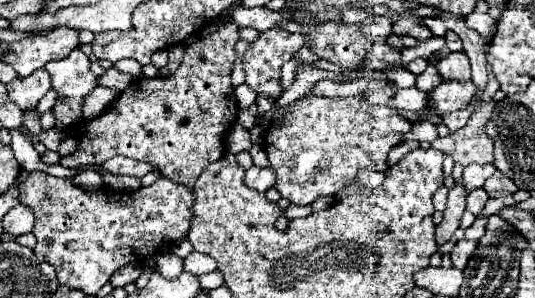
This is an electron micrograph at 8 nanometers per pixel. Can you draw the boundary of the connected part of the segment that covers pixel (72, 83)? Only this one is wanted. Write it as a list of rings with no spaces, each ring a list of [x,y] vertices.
[[[79,47],[67,57],[45,65],[45,71],[51,75],[51,89],[57,93],[51,109],[57,119],[55,127],[67,131],[81,119],[83,101],[97,87],[97,77],[89,69],[89,57]]]

